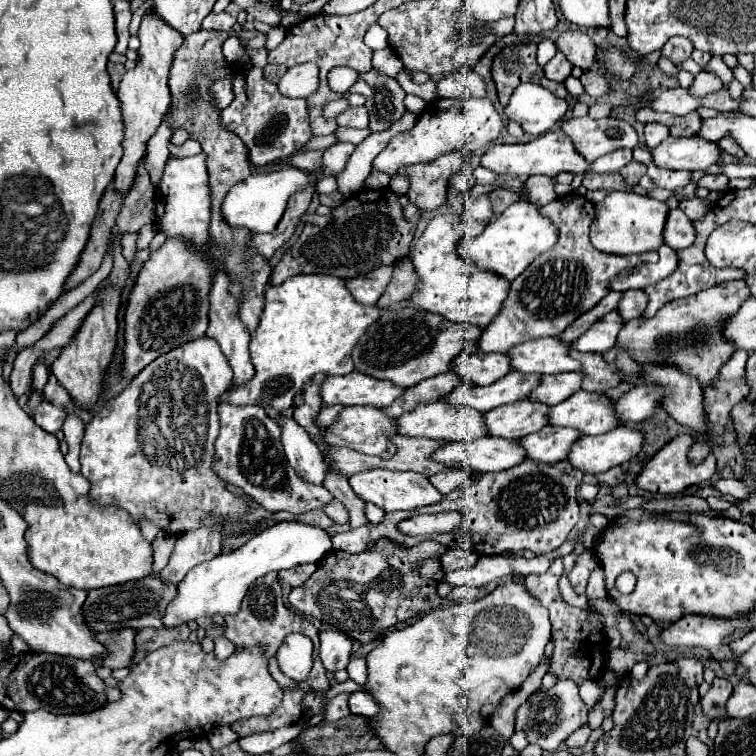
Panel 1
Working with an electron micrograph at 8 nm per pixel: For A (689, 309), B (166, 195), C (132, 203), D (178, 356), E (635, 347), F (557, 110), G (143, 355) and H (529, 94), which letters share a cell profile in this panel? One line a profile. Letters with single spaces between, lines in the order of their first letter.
A E
B
C
D
F H
G

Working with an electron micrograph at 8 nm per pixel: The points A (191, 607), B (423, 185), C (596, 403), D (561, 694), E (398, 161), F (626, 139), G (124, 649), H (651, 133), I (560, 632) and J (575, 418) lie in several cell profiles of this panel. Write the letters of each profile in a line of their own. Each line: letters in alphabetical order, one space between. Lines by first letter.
A
B
C J
D
E
F
G
H
I

